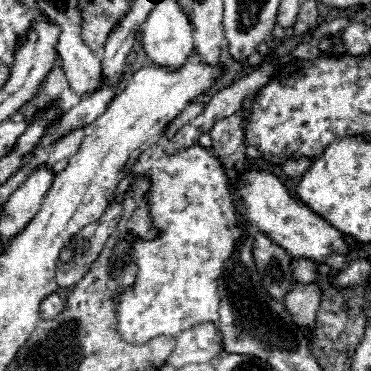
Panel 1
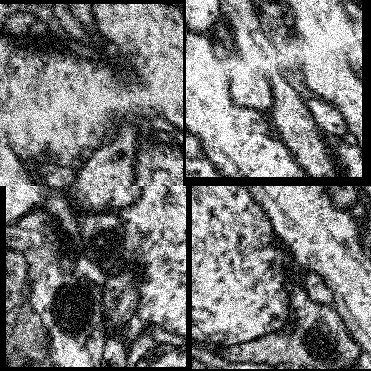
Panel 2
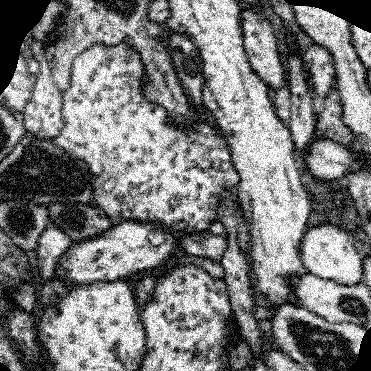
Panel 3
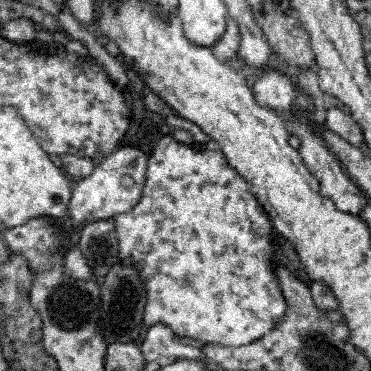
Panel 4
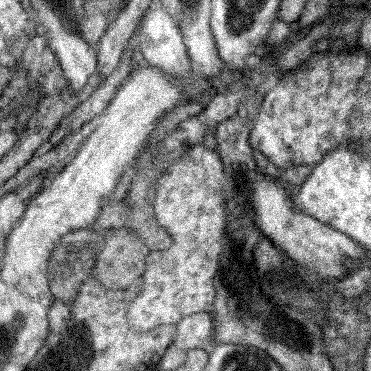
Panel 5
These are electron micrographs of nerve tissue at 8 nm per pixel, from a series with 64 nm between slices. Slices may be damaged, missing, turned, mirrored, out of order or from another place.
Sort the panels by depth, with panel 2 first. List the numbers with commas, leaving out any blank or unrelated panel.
2, 4, 3, 1, 5

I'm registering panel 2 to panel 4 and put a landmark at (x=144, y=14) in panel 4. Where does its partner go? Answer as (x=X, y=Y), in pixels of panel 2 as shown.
(x=152, y=22)

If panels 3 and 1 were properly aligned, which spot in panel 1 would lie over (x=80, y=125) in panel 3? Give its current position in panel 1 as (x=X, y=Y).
(x=190, y=307)

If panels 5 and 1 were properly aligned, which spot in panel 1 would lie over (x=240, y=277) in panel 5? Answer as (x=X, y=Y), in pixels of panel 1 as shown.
(x=242, y=280)

